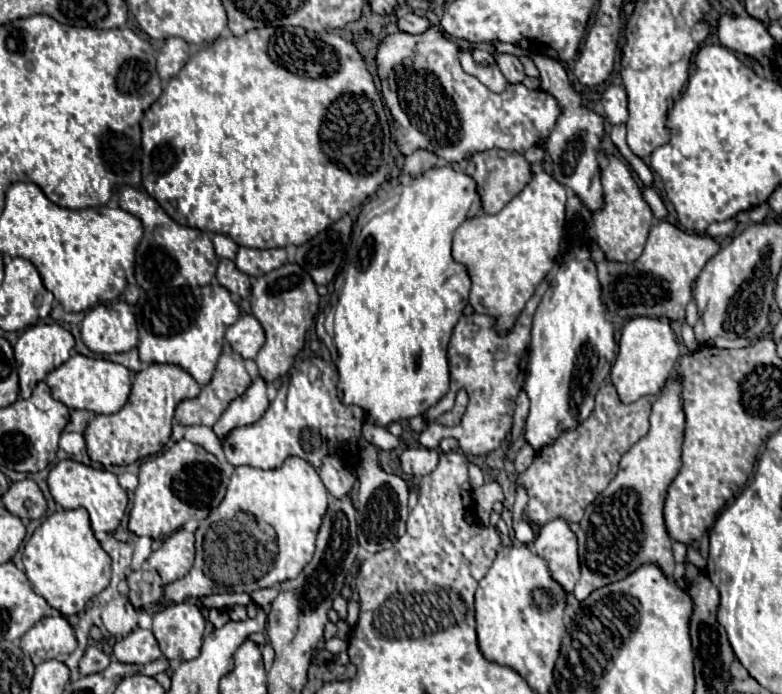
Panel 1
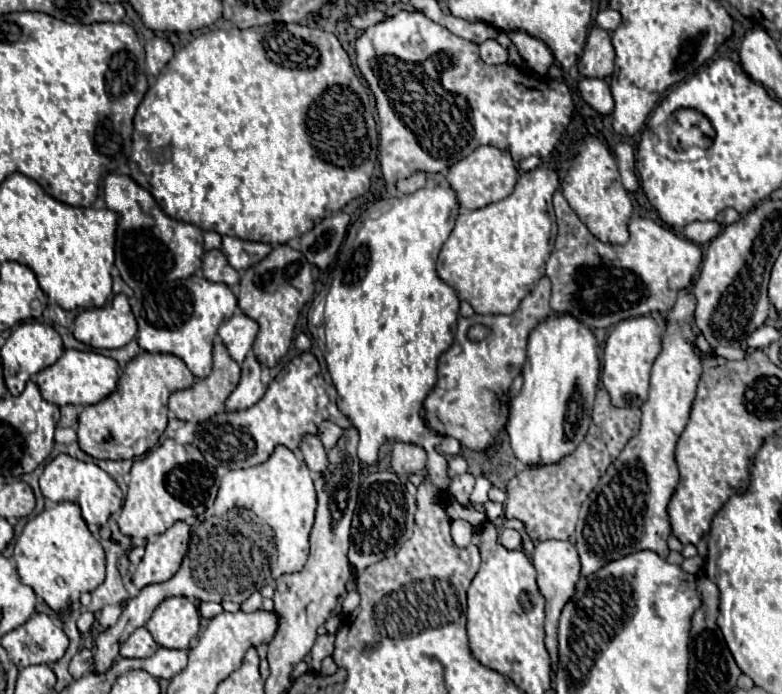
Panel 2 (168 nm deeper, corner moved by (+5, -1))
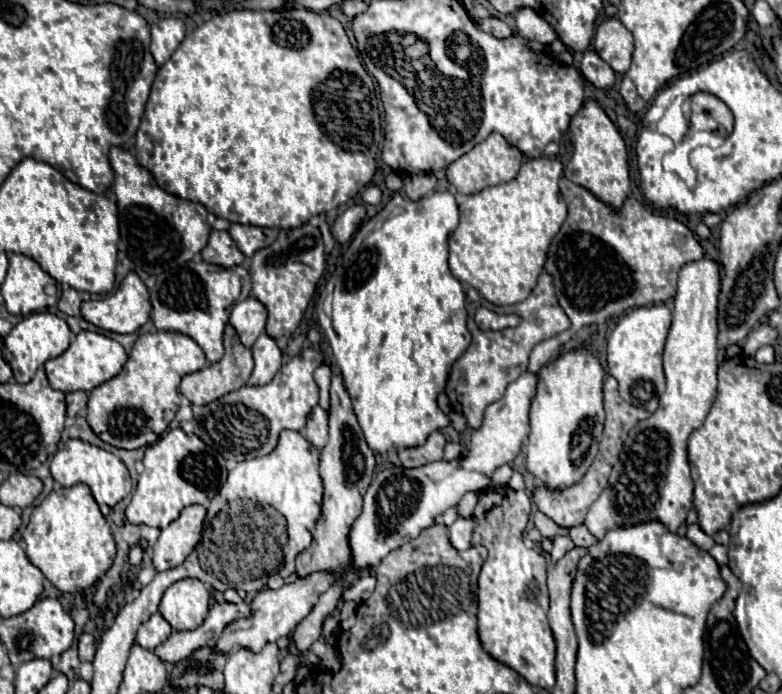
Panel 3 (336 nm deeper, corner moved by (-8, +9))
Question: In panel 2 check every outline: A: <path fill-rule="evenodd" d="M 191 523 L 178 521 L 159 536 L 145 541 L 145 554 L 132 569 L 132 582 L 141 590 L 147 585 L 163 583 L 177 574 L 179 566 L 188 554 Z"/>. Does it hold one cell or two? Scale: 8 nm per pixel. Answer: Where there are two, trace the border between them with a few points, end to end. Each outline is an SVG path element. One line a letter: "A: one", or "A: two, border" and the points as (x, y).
A: one

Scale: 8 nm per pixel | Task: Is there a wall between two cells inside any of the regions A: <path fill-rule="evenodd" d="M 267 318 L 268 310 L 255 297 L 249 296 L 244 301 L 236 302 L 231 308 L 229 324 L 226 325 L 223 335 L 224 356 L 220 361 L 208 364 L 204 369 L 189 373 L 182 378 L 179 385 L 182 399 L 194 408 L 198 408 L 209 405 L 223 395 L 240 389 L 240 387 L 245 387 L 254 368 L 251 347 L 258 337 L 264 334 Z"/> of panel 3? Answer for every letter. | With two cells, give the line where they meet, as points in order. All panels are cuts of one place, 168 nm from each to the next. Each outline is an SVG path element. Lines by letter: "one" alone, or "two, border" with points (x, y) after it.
A: two, border (229, 324), (237, 333), (239, 340), (250, 349)

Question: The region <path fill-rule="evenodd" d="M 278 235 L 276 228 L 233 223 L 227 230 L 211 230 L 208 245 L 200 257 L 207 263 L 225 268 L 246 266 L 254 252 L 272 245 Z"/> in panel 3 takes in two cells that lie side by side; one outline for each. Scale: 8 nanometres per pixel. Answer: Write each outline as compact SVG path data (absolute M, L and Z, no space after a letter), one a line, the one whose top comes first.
M240 223L230 224L227 231L247 259L250 259L259 249L265 249L272 245L279 235L279 230L276 228L255 227L255 225Z
M211 230L208 245L201 252L200 257L207 263L225 268L246 266L248 259L236 246L227 230Z

